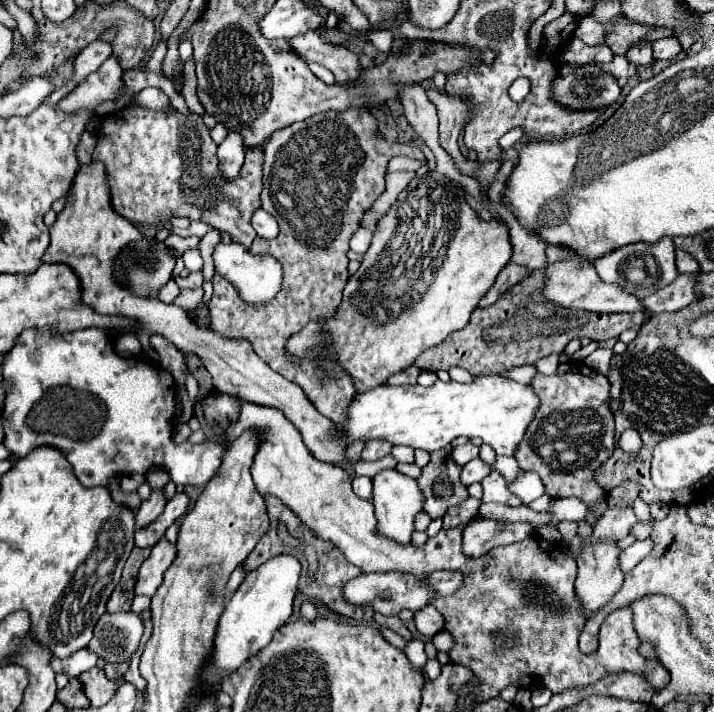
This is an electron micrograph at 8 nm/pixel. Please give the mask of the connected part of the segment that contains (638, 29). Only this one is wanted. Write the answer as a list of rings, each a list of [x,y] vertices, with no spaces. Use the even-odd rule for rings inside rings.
[[[620,15],[613,21],[612,31],[606,33],[604,43],[614,51],[614,55],[624,55],[631,45],[638,43],[638,41],[645,39],[655,26],[636,23]]]

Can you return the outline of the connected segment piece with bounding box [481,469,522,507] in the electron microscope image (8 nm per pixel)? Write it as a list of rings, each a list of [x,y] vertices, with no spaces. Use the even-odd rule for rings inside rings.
[[[493,469],[482,482],[482,503],[496,502],[504,503],[504,505],[512,505],[518,507],[522,501],[516,495],[510,493],[503,476]]]

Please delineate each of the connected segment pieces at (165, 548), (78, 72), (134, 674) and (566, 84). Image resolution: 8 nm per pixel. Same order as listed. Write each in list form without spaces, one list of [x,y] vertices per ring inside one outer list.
[[[162,537],[154,547],[150,557],[144,561],[140,573],[138,573],[138,581],[136,581],[136,595],[154,595],[160,587],[160,581],[164,577],[164,571],[172,565],[172,561],[176,559],[176,545],[170,543],[166,537]]]
[[[94,41],[88,47],[82,49],[82,53],[74,59],[74,73],[72,77],[52,93],[52,97],[44,103],[58,103],[60,99],[64,99],[68,93],[72,93],[88,75],[93,73],[100,67],[102,61],[106,61],[112,55],[112,45],[110,43],[102,43],[102,41]]]
[[[146,642],[140,643],[138,649],[132,656],[128,670],[123,676],[127,682],[132,683],[136,687],[136,689],[140,691],[144,691],[147,685],[145,679],[143,679],[143,677],[141,676],[139,670],[140,656],[142,654],[145,643]]]
[[[562,59],[560,77],[556,77],[554,97],[570,109],[600,109],[612,105],[620,95],[616,77],[600,71],[596,65],[584,65],[576,73]]]

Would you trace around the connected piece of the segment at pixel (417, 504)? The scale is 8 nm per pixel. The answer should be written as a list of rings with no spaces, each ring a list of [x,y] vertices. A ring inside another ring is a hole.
[[[384,469],[372,479],[372,483],[374,483],[372,503],[376,509],[380,533],[392,537],[398,543],[408,543],[410,535],[414,533],[414,515],[422,511],[422,501],[424,501],[424,495],[420,493],[416,481],[410,479],[408,475],[402,475],[396,469]]]

